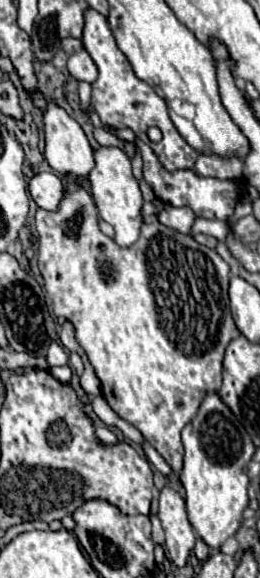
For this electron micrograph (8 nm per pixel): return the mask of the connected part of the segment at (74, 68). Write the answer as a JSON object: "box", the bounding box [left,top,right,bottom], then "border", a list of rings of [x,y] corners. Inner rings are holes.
{"box":[68,49,98,83],"border":[[[84,49],[68,57],[68,71],[76,81],[94,83],[96,77],[98,77],[98,67]]]}

